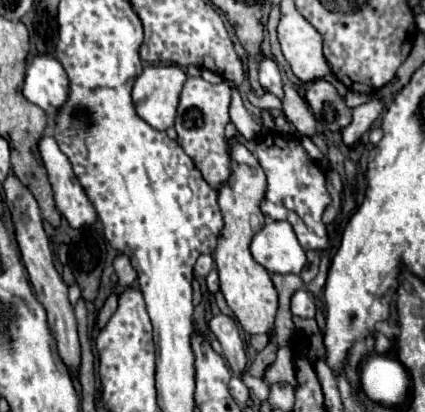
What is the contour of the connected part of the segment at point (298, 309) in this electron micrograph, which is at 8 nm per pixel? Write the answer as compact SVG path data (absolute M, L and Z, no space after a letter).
M304 288L296 290L292 296L292 314L300 318L314 318L316 306L314 306L314 296L306 292Z

